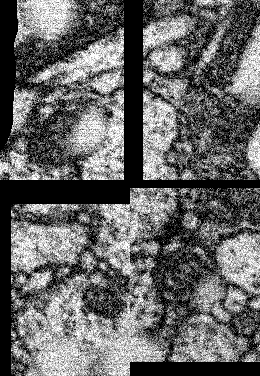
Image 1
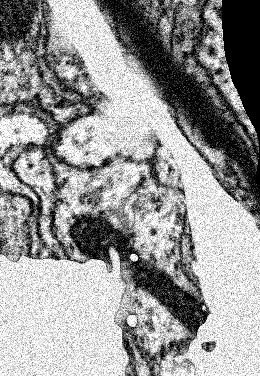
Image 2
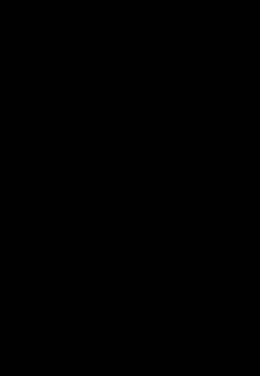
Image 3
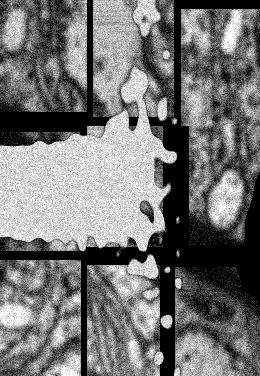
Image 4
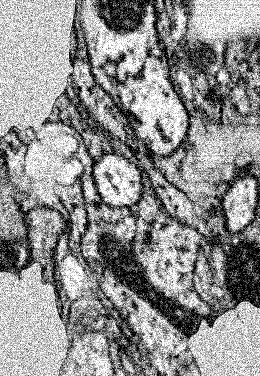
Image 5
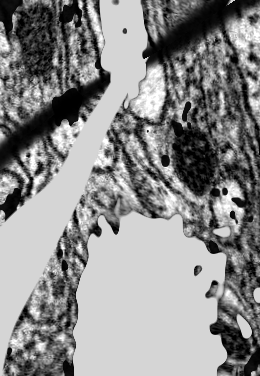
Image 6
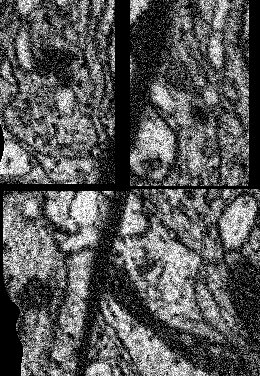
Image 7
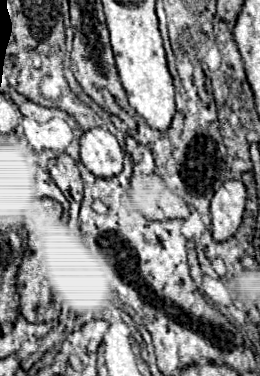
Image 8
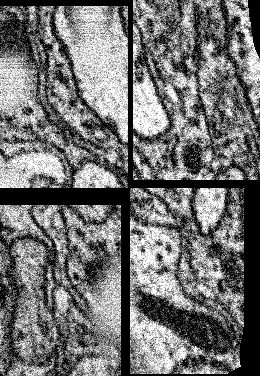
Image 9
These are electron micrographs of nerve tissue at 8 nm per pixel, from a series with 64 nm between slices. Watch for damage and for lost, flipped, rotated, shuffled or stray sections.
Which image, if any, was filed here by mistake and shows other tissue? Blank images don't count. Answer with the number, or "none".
1

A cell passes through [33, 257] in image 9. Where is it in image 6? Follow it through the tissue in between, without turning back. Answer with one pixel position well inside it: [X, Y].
[47, 291]

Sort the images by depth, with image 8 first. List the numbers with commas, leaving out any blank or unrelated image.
8, 6, 2, 9, 5, 7, 4

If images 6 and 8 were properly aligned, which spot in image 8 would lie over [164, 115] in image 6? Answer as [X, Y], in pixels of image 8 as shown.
[177, 126]

